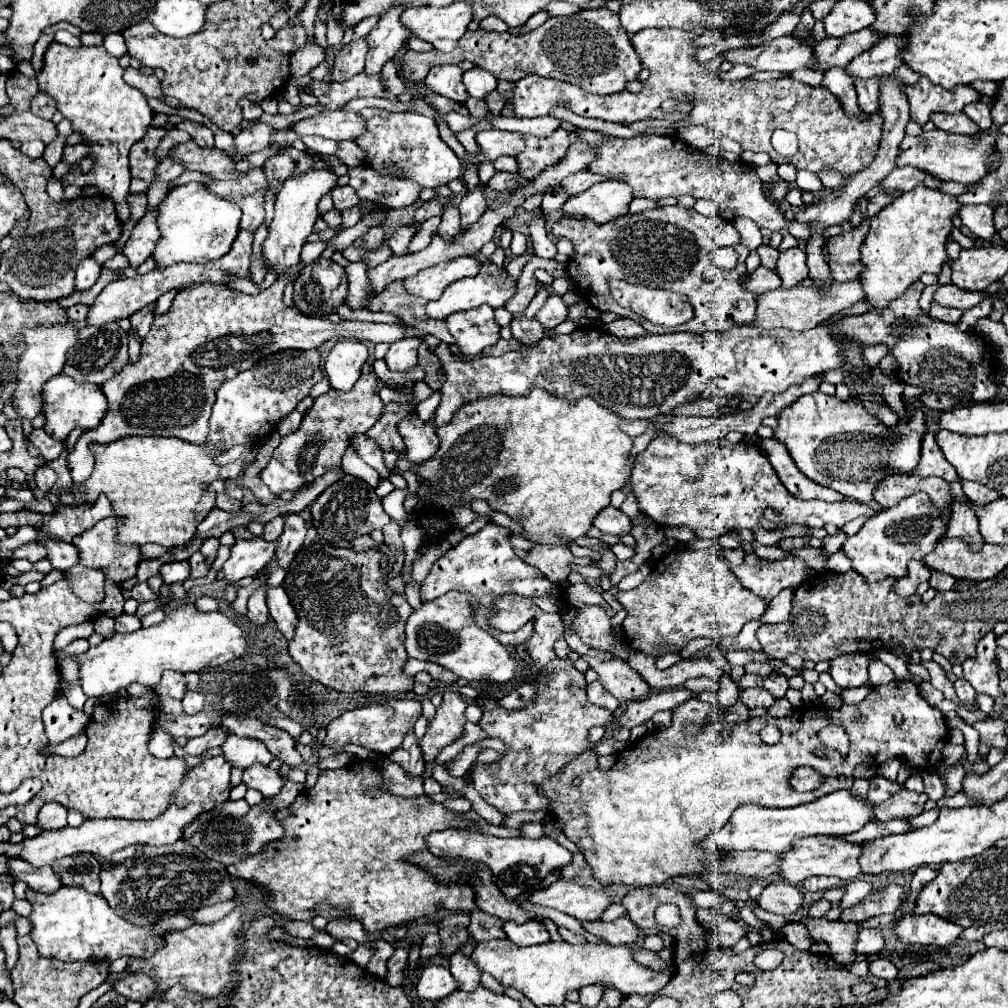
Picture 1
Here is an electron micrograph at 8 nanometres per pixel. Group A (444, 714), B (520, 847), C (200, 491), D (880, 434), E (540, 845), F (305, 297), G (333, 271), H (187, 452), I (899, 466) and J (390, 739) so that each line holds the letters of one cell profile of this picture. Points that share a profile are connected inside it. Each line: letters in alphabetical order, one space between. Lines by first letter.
A
B E
C H
D I
F G
J

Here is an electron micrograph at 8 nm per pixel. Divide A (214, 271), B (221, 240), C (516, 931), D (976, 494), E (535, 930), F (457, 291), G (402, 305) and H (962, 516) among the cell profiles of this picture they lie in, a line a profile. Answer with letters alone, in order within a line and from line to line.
A
B
C E
D
F
G
H

